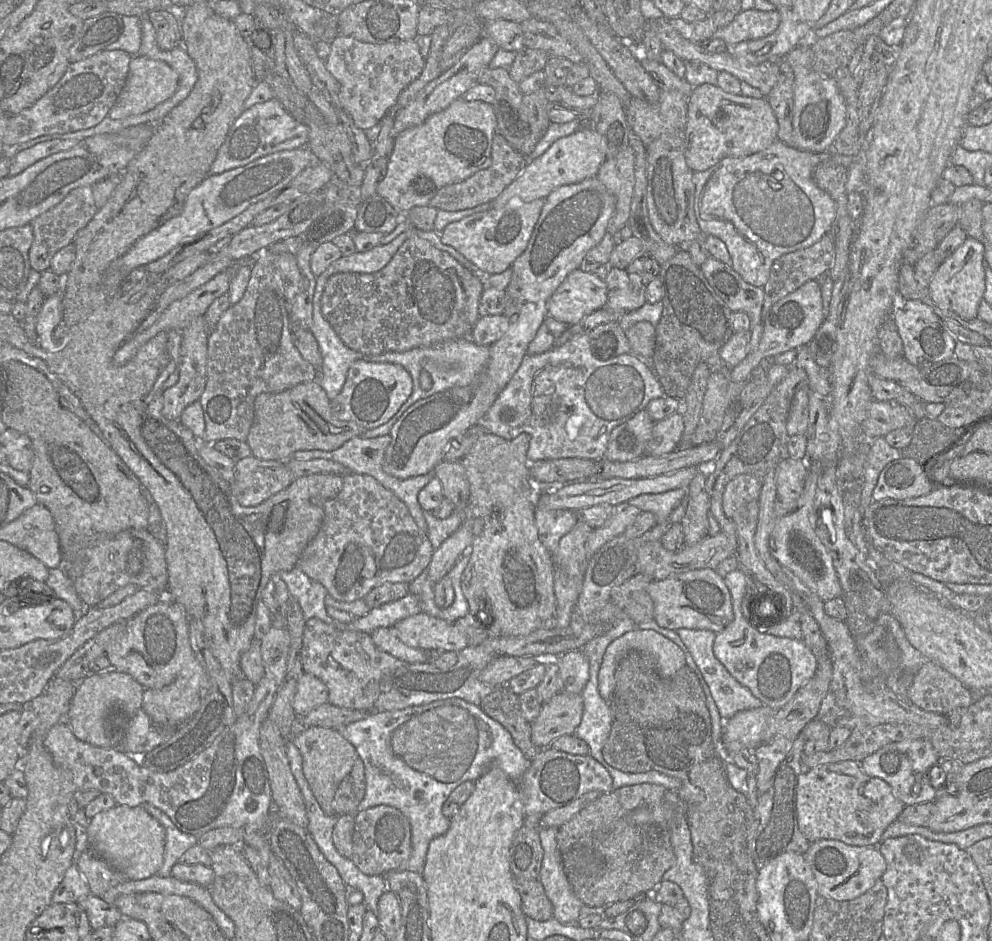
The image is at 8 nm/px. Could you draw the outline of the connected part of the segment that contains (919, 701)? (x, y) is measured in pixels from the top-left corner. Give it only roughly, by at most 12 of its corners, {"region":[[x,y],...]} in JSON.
{"region":[[932,661],[907,698],[945,716],[974,703],[970,689]]}

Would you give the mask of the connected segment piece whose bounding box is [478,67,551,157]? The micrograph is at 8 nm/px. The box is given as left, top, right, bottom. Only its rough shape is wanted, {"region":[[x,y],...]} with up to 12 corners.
{"region":[[485,68],[497,132],[527,157],[550,125],[544,89],[523,95],[509,68]]}

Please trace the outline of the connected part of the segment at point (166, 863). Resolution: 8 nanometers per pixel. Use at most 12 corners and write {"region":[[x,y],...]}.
{"region":[[140,806],[165,829],[164,860],[157,875],[171,876],[173,866],[198,837],[179,830],[162,810]]}

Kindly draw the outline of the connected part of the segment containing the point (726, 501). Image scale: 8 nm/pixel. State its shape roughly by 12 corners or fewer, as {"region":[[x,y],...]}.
{"region":[[741,474],[725,486],[722,507],[734,513],[758,500],[763,480]]}

